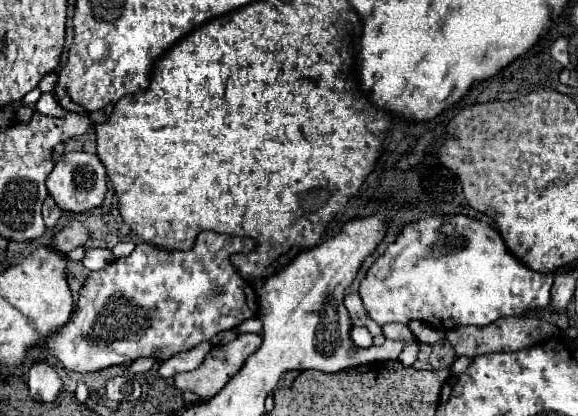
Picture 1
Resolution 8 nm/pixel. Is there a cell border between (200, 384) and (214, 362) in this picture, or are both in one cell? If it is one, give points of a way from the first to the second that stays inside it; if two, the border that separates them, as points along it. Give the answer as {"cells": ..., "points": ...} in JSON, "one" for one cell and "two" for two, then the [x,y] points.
{"cells":"one","points":[[204,374]]}

